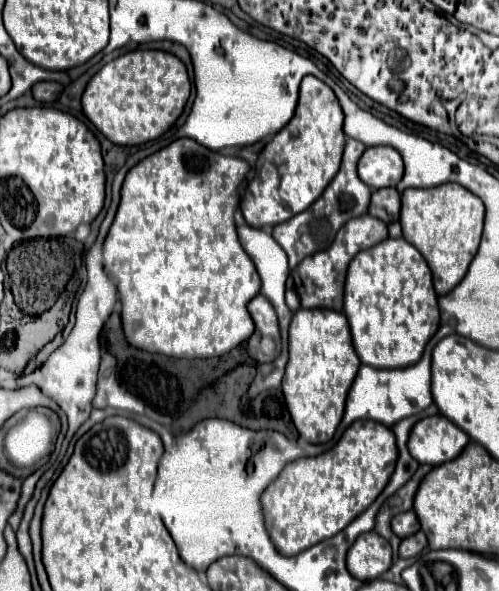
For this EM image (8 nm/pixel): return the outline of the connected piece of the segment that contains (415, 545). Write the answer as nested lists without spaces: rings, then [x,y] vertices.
[[[418,531],[418,533],[414,533],[414,535],[410,535],[410,537],[406,537],[406,539],[402,539],[400,547],[399,547],[399,556],[401,558],[407,559],[412,558],[424,547],[428,546],[428,539],[422,531]]]

